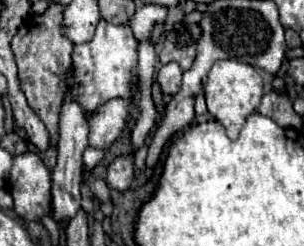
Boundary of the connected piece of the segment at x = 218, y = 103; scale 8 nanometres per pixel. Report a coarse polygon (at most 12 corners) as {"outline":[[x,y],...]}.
{"outline":[[217,61],[207,109],[231,139],[264,95],[258,68]]}

